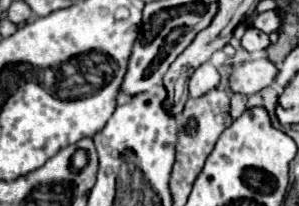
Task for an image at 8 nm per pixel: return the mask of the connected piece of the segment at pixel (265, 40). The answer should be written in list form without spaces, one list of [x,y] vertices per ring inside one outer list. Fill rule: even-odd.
[[[249,27],[247,31],[245,31],[245,35],[243,35],[243,39],[241,39],[241,45],[249,51],[249,53],[253,53],[253,51],[265,51],[267,47],[269,47],[269,35],[267,33],[263,33],[263,31],[259,31],[259,29],[255,29],[255,27]]]

